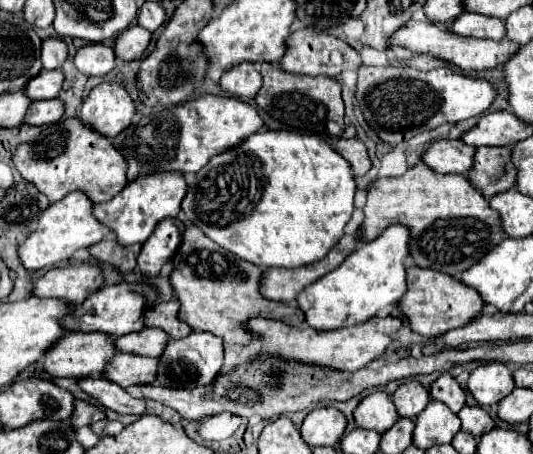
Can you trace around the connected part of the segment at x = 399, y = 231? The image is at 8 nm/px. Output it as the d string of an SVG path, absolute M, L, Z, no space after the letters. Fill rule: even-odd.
M405 225L387 227L377 239L363 243L337 269L305 287L297 303L305 313L307 325L315 329L341 329L369 321L389 303L397 303L407 291L407 263L409 263L411 231Z

